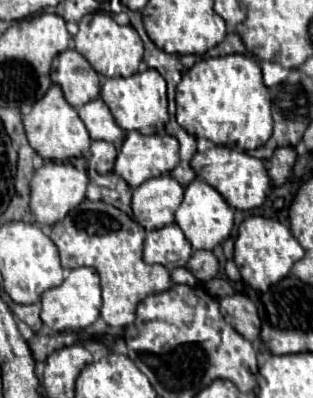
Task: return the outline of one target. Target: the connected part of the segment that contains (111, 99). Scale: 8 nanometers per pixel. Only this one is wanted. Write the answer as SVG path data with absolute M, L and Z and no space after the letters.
M147 69L143 73L135 73L125 79L123 77L105 79L101 87L101 99L109 105L115 117L115 123L125 131L139 131L143 135L155 135L155 133L163 133L169 121L165 79L155 69Z

